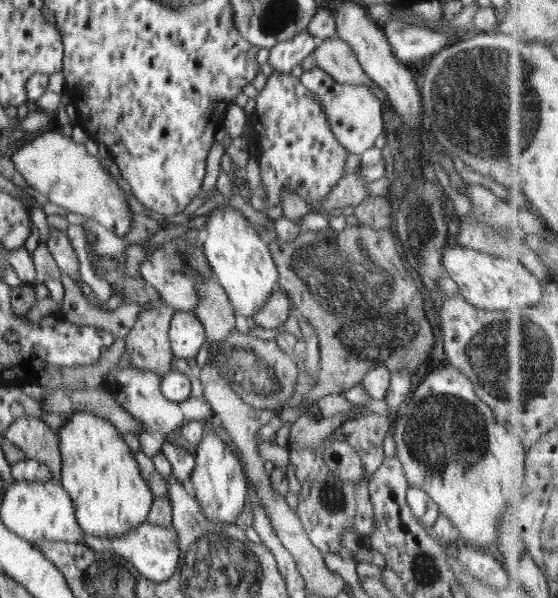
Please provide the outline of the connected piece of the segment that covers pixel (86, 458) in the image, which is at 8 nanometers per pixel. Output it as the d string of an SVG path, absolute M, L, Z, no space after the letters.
M74 411L69 415L67 422L59 429L58 435L56 434L62 458L59 483L72 499L75 517L83 532L100 538L124 536L147 520L154 499L153 492L142 478L133 452L124 442L123 434L118 433L117 426L106 421L98 412Z

